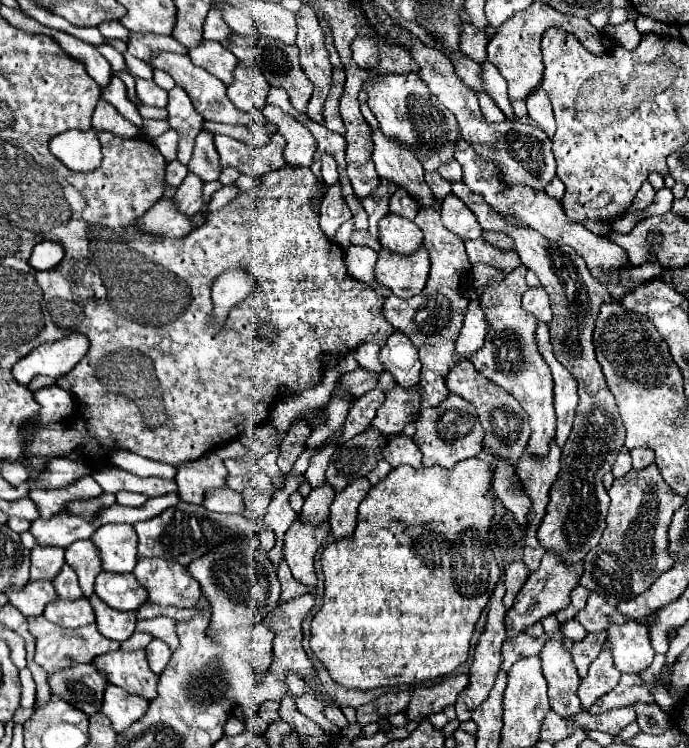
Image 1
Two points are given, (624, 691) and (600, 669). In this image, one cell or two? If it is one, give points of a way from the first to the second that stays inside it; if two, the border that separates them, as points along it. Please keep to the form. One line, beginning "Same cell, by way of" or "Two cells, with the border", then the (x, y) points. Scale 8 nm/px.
Two cells, with the border (589, 712), (589, 708), (594, 706), (594, 703), (600, 697), (606, 696), (606, 693), (609, 693), (618, 685), (621, 674)

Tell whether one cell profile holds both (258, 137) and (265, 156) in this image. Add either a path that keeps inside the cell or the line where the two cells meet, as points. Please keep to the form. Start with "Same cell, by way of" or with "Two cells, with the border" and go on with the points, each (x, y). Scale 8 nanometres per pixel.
Two cells, with the border (214, 134), (233, 137), (238, 141), (243, 141), (252, 149), (259, 149), (265, 146), (267, 142), (270, 142), (271, 137)

